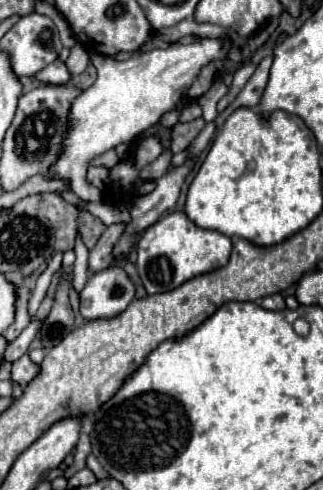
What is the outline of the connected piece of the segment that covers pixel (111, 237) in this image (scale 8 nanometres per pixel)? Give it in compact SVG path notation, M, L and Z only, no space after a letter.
M123 223L119 225L111 225L111 231L109 227L103 231L101 239L97 241L97 245L93 247L93 251L89 251L89 271L91 273L97 273L97 271L103 271L107 269L107 265L111 263L111 249L113 245L117 243L117 239L121 237L123 233Z

